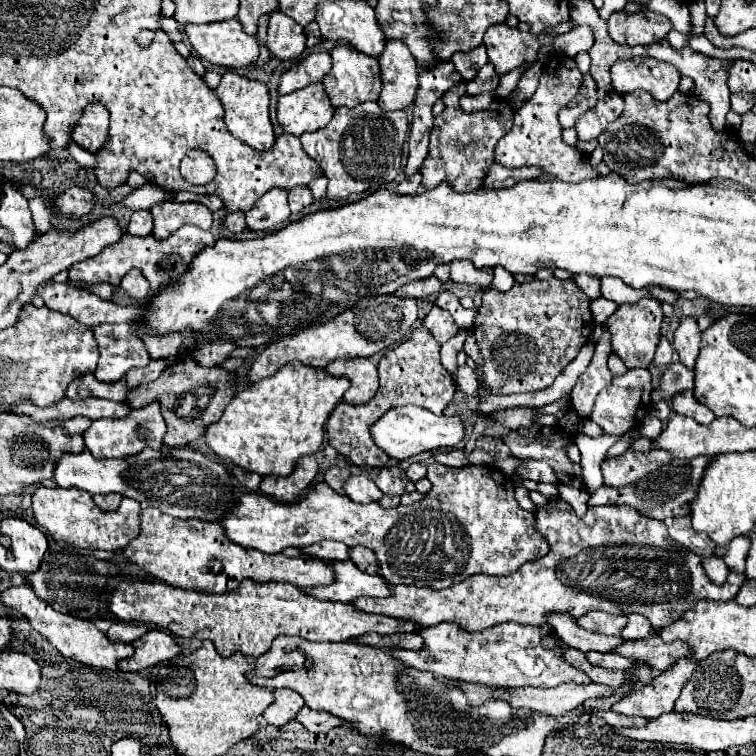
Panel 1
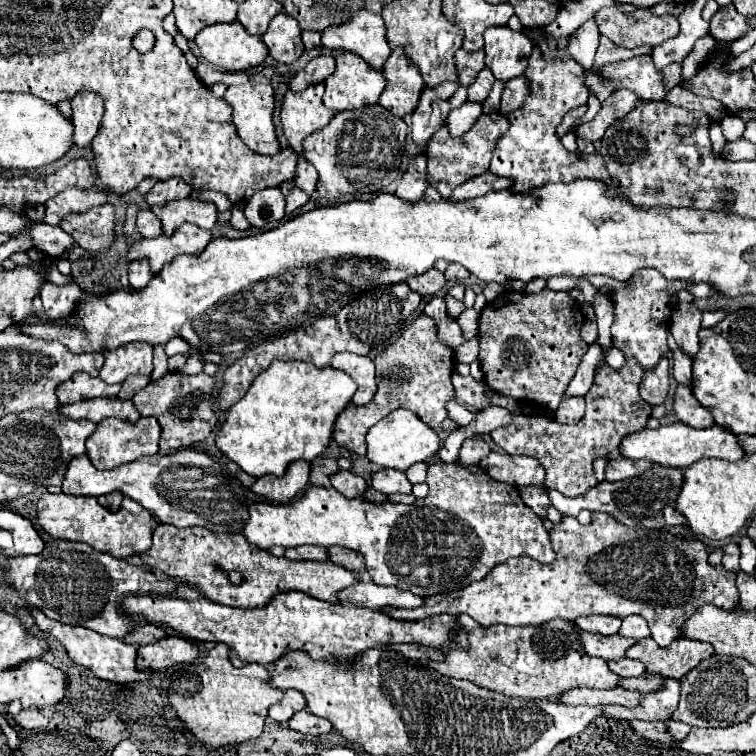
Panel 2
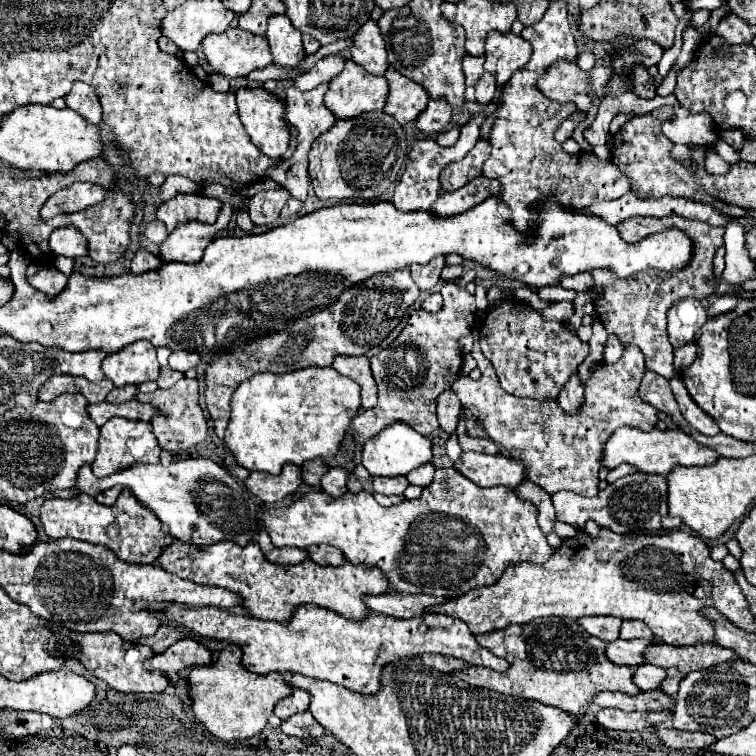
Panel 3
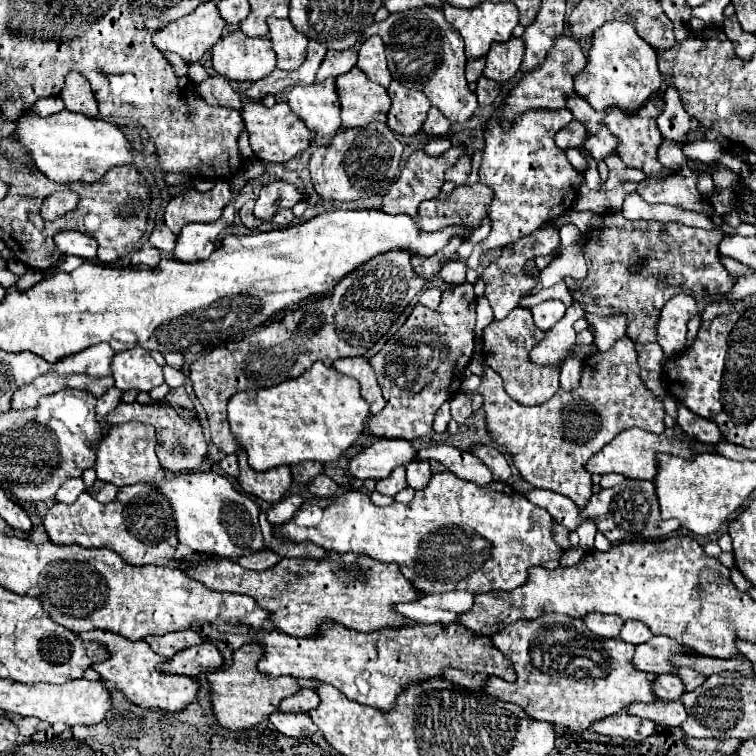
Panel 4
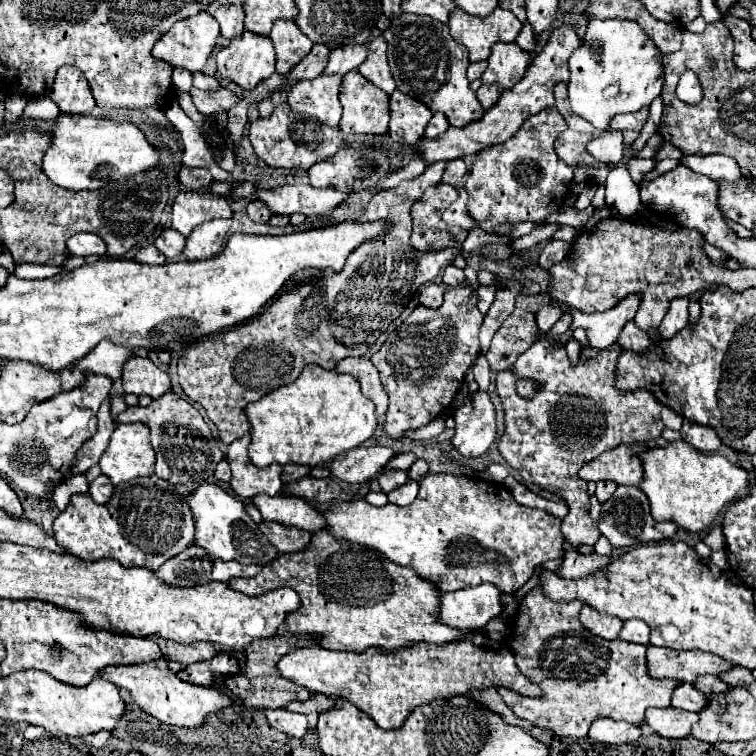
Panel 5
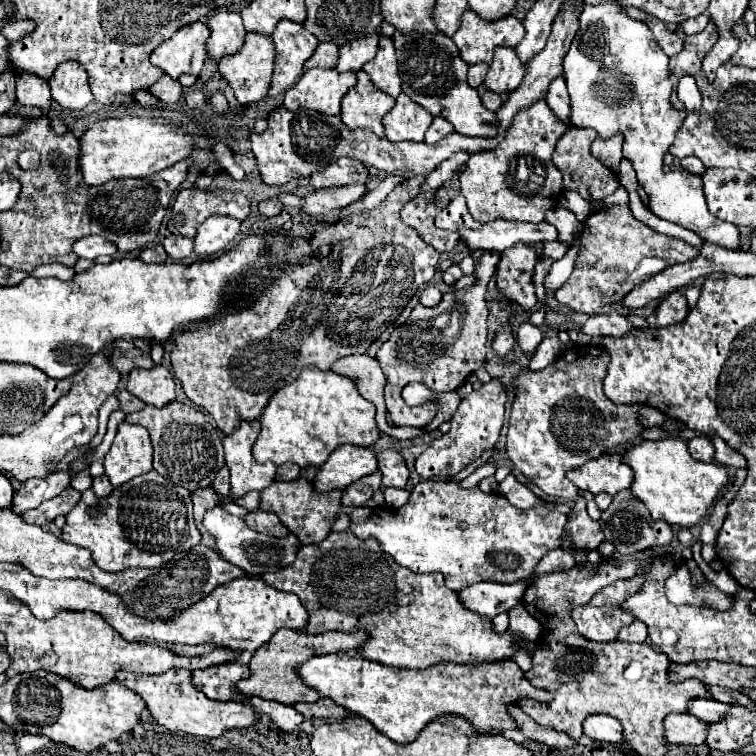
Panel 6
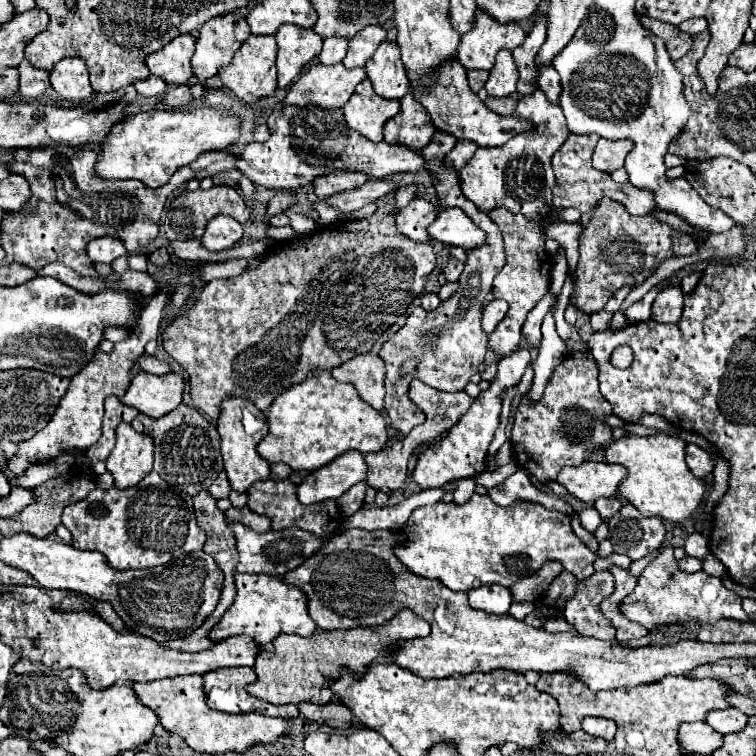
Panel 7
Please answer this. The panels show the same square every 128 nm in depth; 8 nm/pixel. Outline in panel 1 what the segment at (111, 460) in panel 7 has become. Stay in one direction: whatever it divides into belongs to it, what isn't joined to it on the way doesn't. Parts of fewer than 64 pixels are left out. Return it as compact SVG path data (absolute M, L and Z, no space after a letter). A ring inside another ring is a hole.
M152 402L144 408L130 408L128 416L124 418L100 418L92 422L92 426L84 432L86 448L96 458L126 458L132 454L142 452L144 448L162 448L162 438L166 434L166 422L160 412L160 404Z

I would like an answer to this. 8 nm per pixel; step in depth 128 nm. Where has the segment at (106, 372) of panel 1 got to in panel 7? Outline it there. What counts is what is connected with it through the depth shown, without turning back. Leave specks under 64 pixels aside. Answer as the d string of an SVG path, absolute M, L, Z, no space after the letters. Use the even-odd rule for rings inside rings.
M138 372L130 382L128 392L122 396L122 402L138 408L148 416L160 418L182 402L182 392L184 378L176 372L162 376Z

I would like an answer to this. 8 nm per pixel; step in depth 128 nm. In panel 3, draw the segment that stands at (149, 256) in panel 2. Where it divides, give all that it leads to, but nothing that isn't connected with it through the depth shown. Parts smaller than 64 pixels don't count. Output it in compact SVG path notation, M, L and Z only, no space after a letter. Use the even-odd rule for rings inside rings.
M223 204L218 221L214 224L200 224L200 222L184 222L178 224L176 230L162 242L160 246L160 260L162 262L198 262L204 254L204 248L214 240L218 230L228 226L232 218L232 208Z

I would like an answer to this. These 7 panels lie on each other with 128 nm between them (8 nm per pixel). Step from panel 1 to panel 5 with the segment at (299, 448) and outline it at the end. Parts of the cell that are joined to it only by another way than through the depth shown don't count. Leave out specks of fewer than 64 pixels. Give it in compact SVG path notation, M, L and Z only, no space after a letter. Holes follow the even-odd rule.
M308 364L302 374L286 386L280 386L262 400L246 406L250 422L250 460L264 468L270 464L306 464L318 466L334 460L364 440L376 430L374 404L360 392L358 380L348 374L324 370L318 364Z

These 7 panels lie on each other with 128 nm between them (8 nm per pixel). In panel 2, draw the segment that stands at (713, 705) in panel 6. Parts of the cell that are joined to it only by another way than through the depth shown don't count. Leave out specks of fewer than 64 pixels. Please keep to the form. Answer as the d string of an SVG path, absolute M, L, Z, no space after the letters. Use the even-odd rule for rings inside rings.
M620 658L620 660L614 660L614 662L608 662L608 666L618 676L640 676L646 670L642 662L630 660L630 658Z

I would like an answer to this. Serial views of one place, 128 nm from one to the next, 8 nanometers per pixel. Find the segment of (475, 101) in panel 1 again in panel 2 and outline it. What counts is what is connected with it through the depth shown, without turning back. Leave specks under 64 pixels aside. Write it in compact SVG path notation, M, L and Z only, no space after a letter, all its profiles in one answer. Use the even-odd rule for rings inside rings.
M464 102L460 108L452 110L446 118L450 132L454 136L462 136L464 132L468 132L468 128L474 124L474 120L482 114L482 106L476 102Z

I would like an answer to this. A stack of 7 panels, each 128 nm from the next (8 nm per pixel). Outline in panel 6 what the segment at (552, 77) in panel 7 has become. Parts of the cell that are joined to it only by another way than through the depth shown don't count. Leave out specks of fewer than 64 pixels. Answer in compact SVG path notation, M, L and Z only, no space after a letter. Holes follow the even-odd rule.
M562 76L556 78L556 80L550 84L546 102L550 104L552 112L554 112L562 122L566 122L568 126L572 126L572 122L570 122L570 96L568 96L568 92L566 92L566 80L564 80Z

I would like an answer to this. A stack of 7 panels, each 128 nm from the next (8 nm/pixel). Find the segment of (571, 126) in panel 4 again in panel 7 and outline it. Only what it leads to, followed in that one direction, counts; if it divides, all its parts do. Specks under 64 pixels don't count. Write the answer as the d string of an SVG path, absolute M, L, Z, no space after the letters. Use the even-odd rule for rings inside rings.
M570 134L566 138L566 142L562 144L562 148L552 156L552 168L554 168L554 176L556 176L556 188L554 188L554 206L556 208L568 208L574 206L580 212L586 212L588 208L592 208L592 204L598 204L598 200L602 198L612 198L616 202L622 202L628 212L642 216L648 214L656 208L654 204L654 196L648 190L640 190L634 188L632 184L618 184L610 178L608 172L600 172L592 166L592 150L598 142L598 136L592 134Z

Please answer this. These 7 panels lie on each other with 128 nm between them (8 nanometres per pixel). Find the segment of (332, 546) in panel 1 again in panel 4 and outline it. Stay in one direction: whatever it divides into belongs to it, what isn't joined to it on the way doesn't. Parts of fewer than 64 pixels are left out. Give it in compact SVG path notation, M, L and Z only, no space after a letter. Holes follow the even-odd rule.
M266 548L266 550L260 550L260 552L252 552L244 558L238 558L238 562L244 566L244 568L252 568L252 570L266 570L274 564L278 564L282 560L282 556L278 556L274 550Z

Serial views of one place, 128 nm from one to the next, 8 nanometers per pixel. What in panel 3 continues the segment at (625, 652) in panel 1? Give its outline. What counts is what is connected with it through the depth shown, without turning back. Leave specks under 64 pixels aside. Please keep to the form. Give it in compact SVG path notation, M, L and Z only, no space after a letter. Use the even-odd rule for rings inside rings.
M648 644L644 650L644 660L660 668L676 668L680 674L692 670L704 670L720 662L738 658L732 650L718 644L692 644L692 646L668 646L668 644Z

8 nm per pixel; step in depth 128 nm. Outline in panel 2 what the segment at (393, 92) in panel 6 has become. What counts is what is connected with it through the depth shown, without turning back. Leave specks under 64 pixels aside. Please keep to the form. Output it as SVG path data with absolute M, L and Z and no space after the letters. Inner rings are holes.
M366 8L352 14L352 18L340 26L328 26L322 32L322 44L330 50L346 50L362 56L372 68L382 68L390 56L386 44L386 28L380 14Z

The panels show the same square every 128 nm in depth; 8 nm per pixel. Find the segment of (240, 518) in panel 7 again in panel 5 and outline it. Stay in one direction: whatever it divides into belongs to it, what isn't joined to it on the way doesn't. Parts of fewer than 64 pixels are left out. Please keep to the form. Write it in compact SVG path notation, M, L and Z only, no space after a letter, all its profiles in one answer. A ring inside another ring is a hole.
M262 522L260 524L262 534L270 540L270 544L278 550L278 554L290 554L290 552L302 552L308 548L312 534L300 528L286 528L278 522Z

